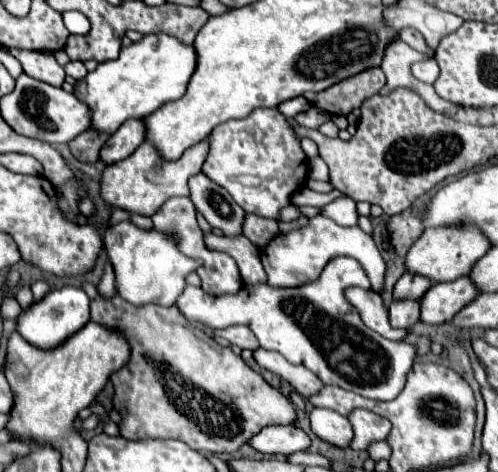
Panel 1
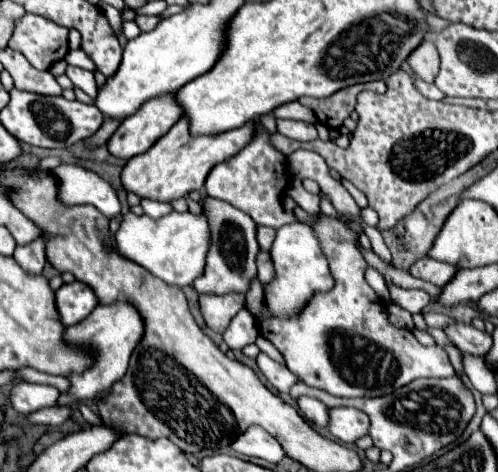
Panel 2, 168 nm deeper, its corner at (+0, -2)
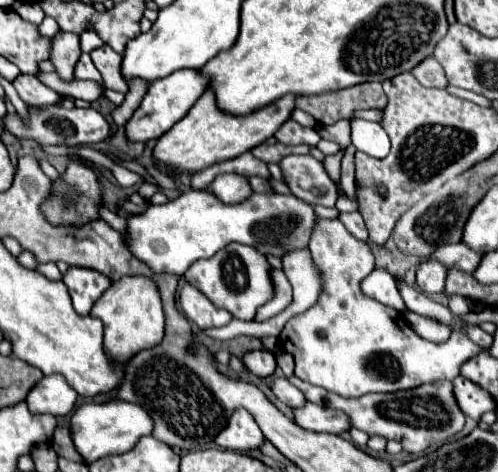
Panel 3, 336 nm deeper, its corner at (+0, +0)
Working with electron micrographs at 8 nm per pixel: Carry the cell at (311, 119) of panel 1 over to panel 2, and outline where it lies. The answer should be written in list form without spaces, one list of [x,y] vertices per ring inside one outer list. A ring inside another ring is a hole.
[[[276,118],[276,128],[280,130],[282,136],[288,136],[288,138],[300,140],[300,142],[308,142],[308,140],[316,140],[318,138],[318,132],[316,132],[314,124],[308,124],[308,122]]]

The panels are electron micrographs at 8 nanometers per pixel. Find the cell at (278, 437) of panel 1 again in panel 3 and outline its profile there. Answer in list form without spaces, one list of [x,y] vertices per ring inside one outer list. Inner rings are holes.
[[[236,410],[226,430],[222,430],[214,438],[214,442],[226,450],[250,452],[250,450],[258,450],[264,444],[264,434],[260,432],[252,414],[248,414],[246,410]]]

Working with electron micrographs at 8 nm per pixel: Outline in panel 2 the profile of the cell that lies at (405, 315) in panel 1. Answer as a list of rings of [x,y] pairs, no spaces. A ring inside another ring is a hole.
[[[390,286],[390,298],[402,306],[404,310],[408,312],[422,312],[422,308],[430,302],[430,296],[428,292],[424,290],[404,290],[404,288],[398,288],[398,286]]]

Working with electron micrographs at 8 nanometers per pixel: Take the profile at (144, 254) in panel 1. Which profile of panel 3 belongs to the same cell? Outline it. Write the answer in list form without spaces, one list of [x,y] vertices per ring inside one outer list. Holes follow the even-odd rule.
[[[190,190],[180,194],[180,198],[168,200],[162,206],[148,206],[142,214],[132,214],[126,218],[126,232],[124,244],[128,250],[142,260],[154,274],[174,274],[184,276],[184,270],[196,260],[212,258],[218,250],[222,250],[228,242],[244,242],[254,246],[262,254],[282,256],[288,250],[308,246],[312,226],[316,222],[316,214],[310,204],[300,202],[296,196],[282,196],[282,194],[252,194],[244,204],[224,204],[216,200],[208,190]]]

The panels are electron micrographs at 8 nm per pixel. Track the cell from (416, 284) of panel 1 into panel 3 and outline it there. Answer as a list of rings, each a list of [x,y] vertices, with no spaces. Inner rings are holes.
[[[462,242],[452,244],[452,246],[440,246],[430,254],[432,260],[440,262],[446,266],[446,270],[462,270],[462,272],[472,272],[476,270],[482,254],[476,254],[474,250],[468,250]]]

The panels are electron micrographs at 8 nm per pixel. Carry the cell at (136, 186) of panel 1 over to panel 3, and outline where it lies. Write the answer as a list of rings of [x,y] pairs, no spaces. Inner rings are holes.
[[[206,90],[190,108],[190,112],[158,138],[152,158],[156,164],[164,162],[174,176],[180,176],[184,172],[202,172],[216,162],[236,158],[276,134],[276,130],[290,118],[290,112],[294,110],[294,98],[296,96],[288,94],[288,98],[280,98],[264,110],[256,110],[256,114],[248,114],[244,118],[228,118],[228,114],[220,114],[220,110],[212,106],[212,94]]]

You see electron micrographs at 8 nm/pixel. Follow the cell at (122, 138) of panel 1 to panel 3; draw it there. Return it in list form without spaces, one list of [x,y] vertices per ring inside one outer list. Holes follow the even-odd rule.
[[[180,70],[180,74],[170,74],[168,78],[162,78],[160,82],[152,82],[152,86],[148,86],[148,92],[146,92],[140,108],[126,122],[128,142],[148,142],[148,140],[160,138],[180,118],[186,116],[186,112],[202,96],[202,92],[204,92],[204,82],[200,82],[198,72],[194,72],[194,70]]]

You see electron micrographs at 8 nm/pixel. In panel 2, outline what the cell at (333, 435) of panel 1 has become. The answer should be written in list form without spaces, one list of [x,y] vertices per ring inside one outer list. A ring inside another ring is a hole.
[[[302,396],[296,400],[300,412],[304,412],[304,416],[318,424],[318,426],[326,426],[328,424],[328,408],[324,404],[320,404],[320,400],[310,398],[310,396]]]

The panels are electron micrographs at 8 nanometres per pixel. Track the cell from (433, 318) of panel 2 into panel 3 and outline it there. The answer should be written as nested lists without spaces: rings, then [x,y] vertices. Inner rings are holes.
[[[312,154],[286,156],[280,162],[280,168],[296,198],[310,204],[326,206],[326,208],[336,206],[336,200],[338,200],[336,184],[328,176],[324,164],[316,160]]]

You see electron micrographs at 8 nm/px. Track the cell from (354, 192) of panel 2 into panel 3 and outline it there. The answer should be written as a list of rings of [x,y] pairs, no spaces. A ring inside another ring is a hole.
[[[340,194],[340,200],[336,202],[336,208],[340,212],[354,212],[354,210],[358,210],[358,202],[354,198],[350,198],[348,194]]]

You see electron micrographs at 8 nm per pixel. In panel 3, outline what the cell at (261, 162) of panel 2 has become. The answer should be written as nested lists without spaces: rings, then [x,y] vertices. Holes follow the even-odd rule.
[[[220,174],[212,180],[208,190],[224,204],[236,204],[236,202],[240,204],[254,194],[250,178],[242,174]]]

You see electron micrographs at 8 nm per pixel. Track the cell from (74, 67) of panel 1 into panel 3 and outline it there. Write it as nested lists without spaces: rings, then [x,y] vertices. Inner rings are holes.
[[[82,54],[80,60],[76,62],[74,76],[76,76],[78,80],[98,80],[98,82],[100,82],[100,72],[96,70],[96,66],[94,66],[94,62],[90,60],[88,54]]]

